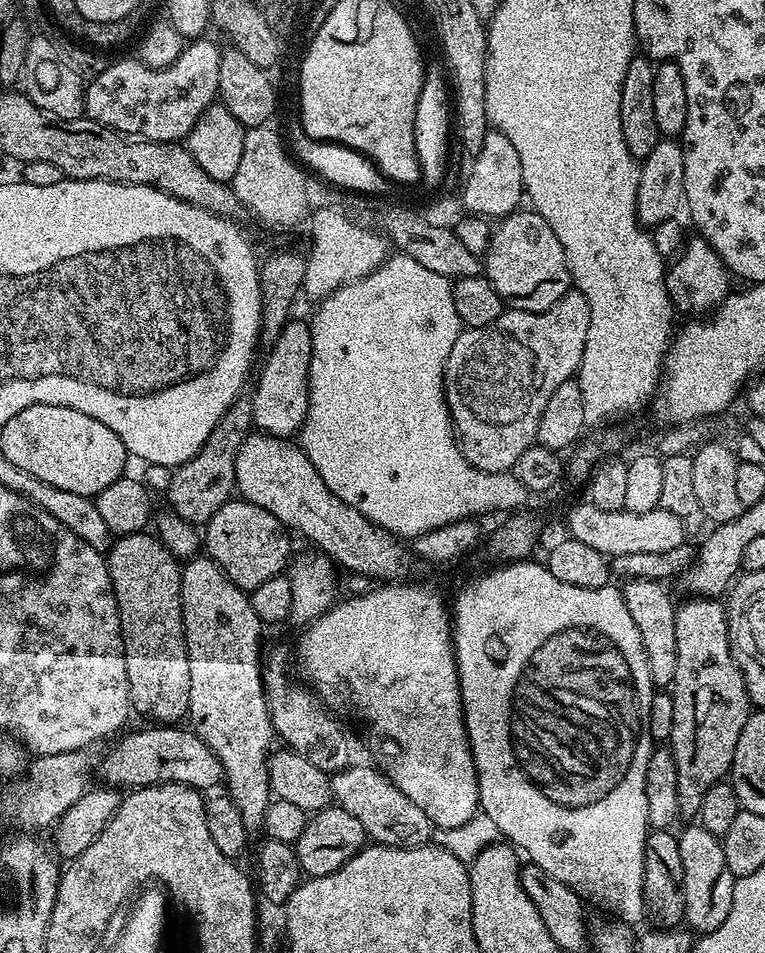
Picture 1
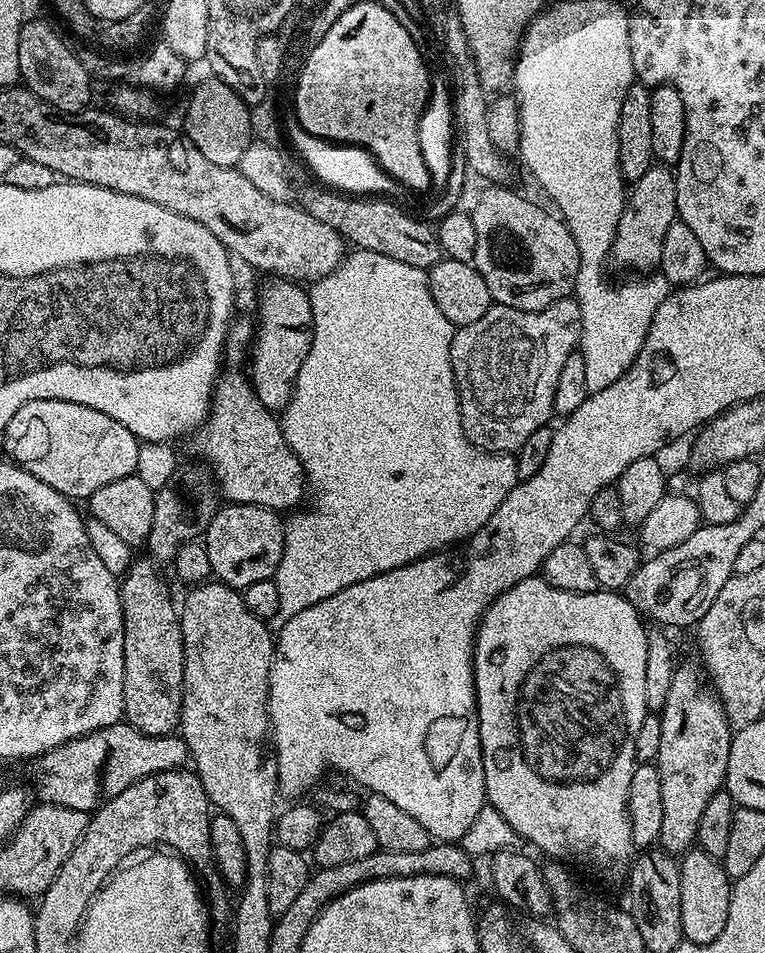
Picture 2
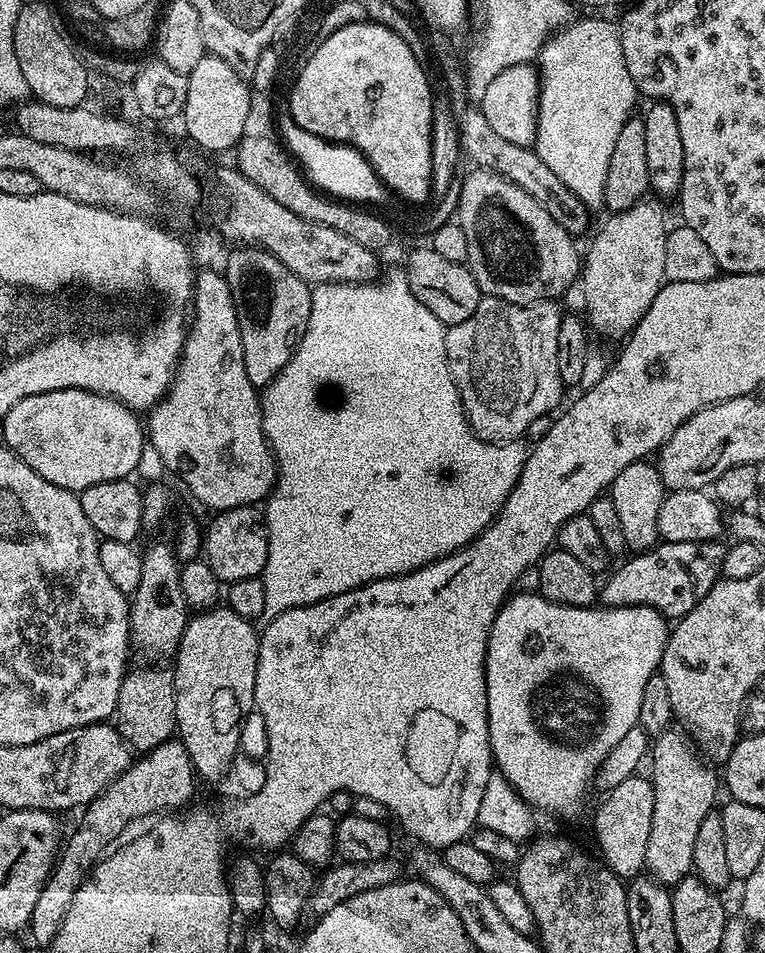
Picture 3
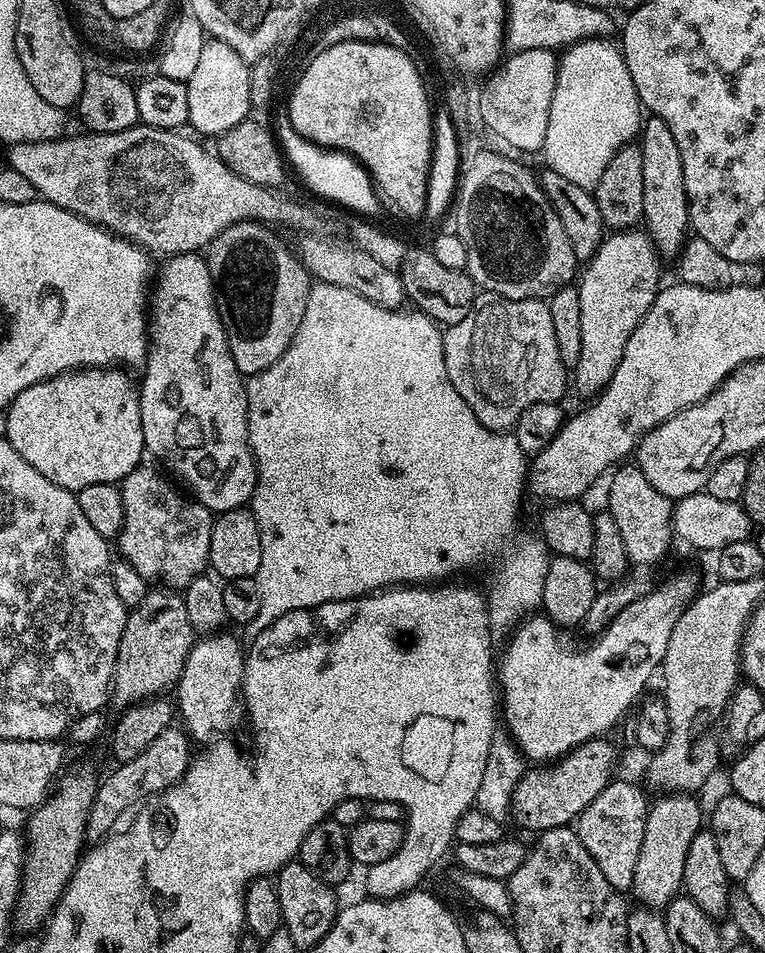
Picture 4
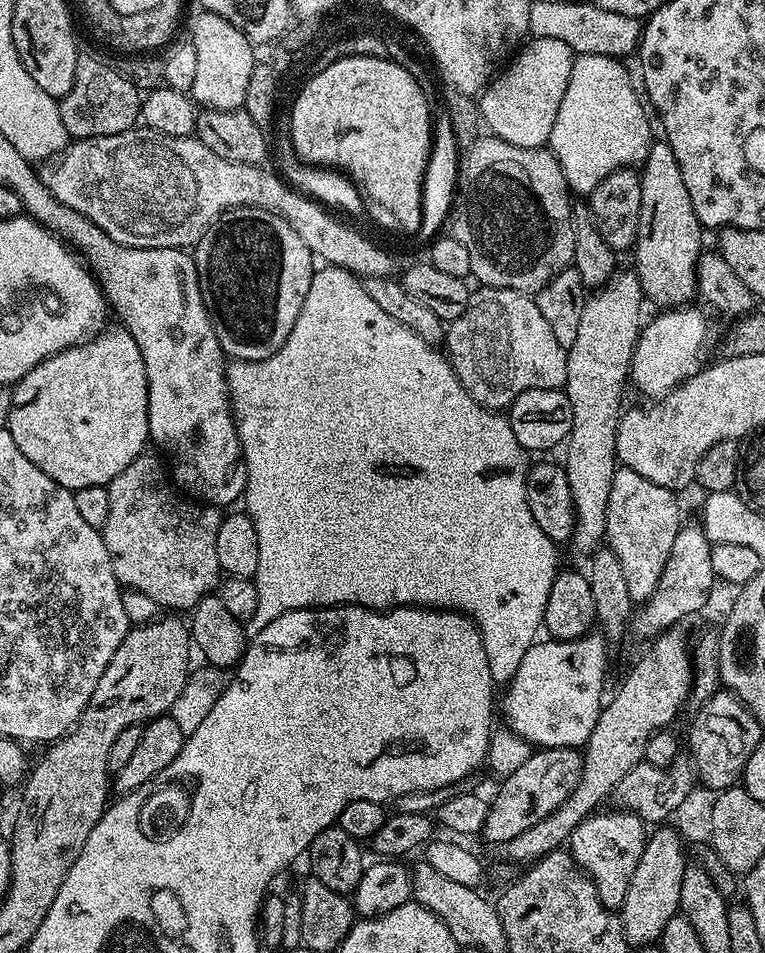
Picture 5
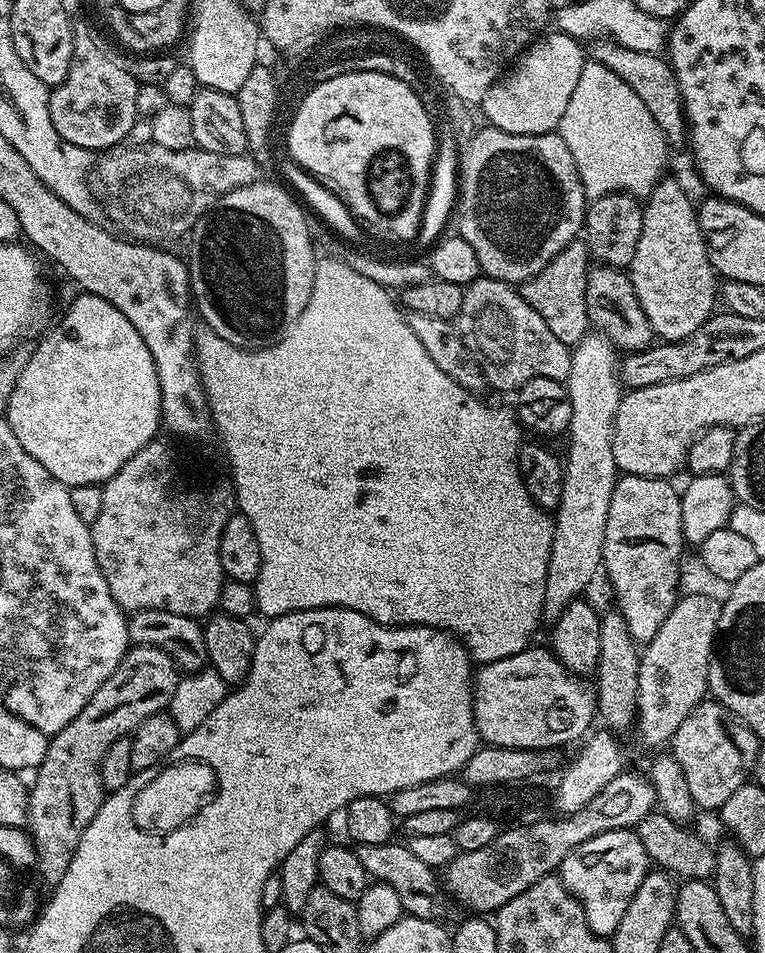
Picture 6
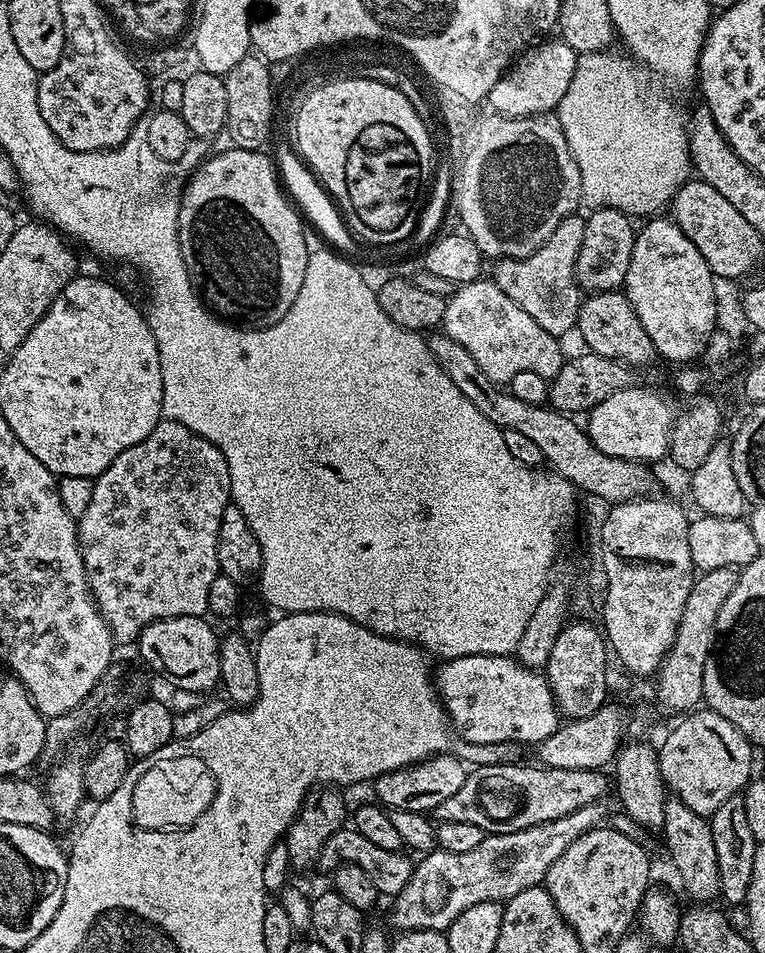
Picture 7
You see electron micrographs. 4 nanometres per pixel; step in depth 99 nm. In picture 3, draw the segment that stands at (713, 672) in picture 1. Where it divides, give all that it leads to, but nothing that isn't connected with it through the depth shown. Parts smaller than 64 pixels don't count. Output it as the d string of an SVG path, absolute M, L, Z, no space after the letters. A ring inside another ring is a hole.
M683 731L680 732L663 732L650 744L654 822L650 826L650 846L646 846L646 872L665 886L674 886L682 882L682 878L693 875L694 842L698 839L698 826L702 826L702 818L706 818L706 814L710 814L717 807L717 769L711 763L703 764L692 750L693 741Z

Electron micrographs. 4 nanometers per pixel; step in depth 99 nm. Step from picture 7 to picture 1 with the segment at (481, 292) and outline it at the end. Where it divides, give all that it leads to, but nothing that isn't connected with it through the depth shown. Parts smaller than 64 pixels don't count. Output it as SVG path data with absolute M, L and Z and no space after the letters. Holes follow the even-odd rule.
M570 290L554 302L544 312L523 312L517 308L506 310L490 326L478 326L477 328L464 328L461 331L458 342L454 342L454 350L450 350L450 358L446 362L444 371L444 397L448 403L448 412L452 415L452 426L456 429L456 439L460 441L461 454L470 461L478 470L487 472L507 472L515 469L516 463L528 447L536 444L536 431L538 422L542 418L542 410L546 410L546 402L562 382L573 379L579 373L582 362L582 350L586 350L586 330L590 330L590 306L582 293Z

